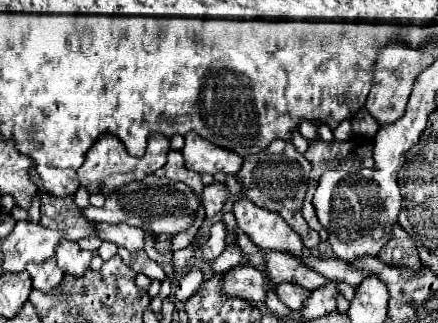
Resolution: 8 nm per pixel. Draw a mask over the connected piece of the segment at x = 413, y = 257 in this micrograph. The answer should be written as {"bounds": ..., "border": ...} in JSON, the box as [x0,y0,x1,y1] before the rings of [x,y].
{"bounds":[379,224,421,270],"border":[[[399,224],[393,226],[393,238],[381,250],[379,258],[385,260],[387,264],[393,264],[393,266],[405,266],[405,268],[411,268],[411,270],[419,270],[421,268],[417,246]]]}

